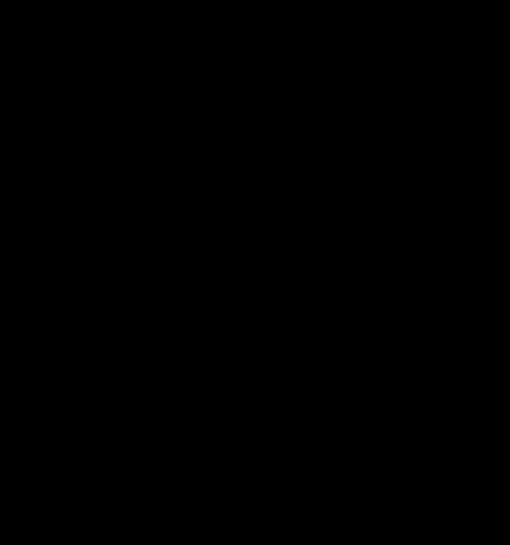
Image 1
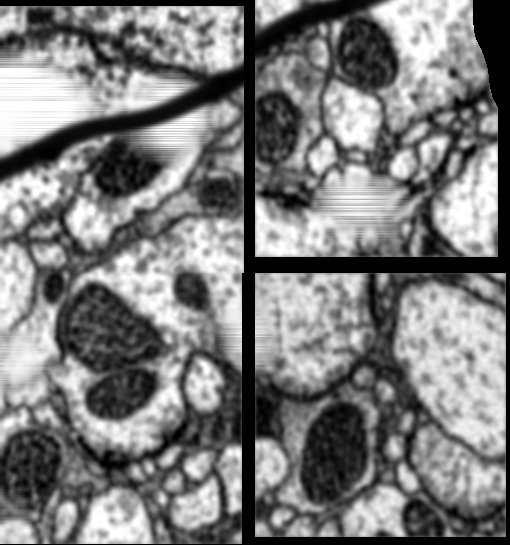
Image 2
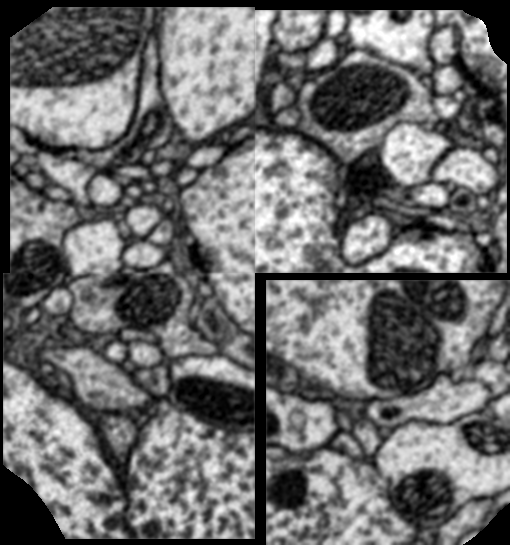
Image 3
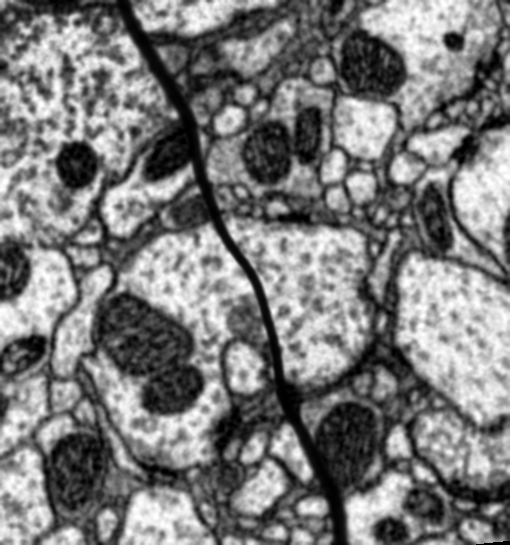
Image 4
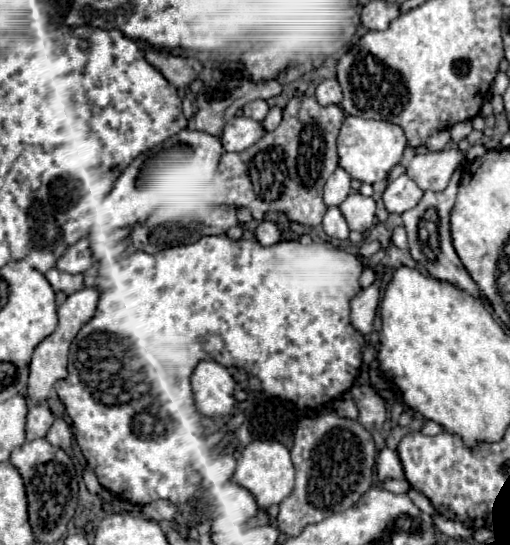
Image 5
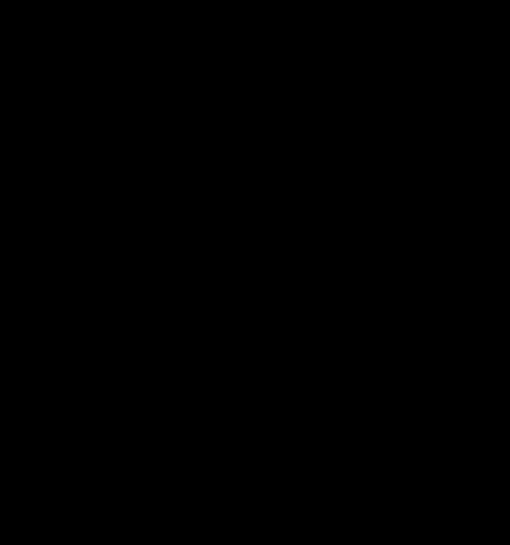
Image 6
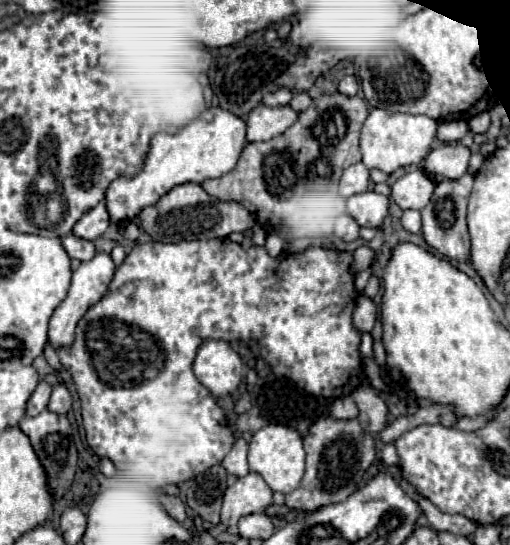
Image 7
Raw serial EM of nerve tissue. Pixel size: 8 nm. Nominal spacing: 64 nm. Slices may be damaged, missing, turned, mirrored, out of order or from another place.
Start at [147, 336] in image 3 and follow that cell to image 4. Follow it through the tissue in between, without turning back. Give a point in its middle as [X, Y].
[261, 107]

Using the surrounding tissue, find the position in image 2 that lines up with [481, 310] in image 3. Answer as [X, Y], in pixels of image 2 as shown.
[87, 420]

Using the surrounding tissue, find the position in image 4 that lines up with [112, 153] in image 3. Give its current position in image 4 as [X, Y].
[436, 195]

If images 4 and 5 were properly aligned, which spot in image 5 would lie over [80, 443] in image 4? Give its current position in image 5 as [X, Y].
[54, 471]

